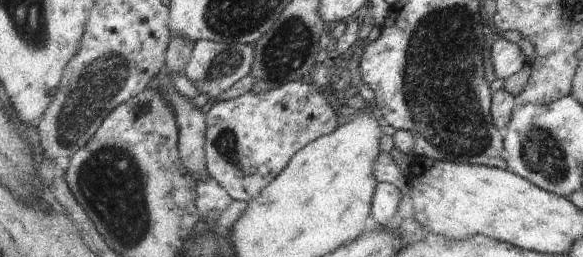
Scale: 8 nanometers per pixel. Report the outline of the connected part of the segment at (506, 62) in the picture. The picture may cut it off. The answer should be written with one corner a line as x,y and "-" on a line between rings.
500,37
493,39
490,44
491,61
494,64
496,79
508,79
514,73
518,73
524,67
524,63
530,63
522,55
522,49
515,43

